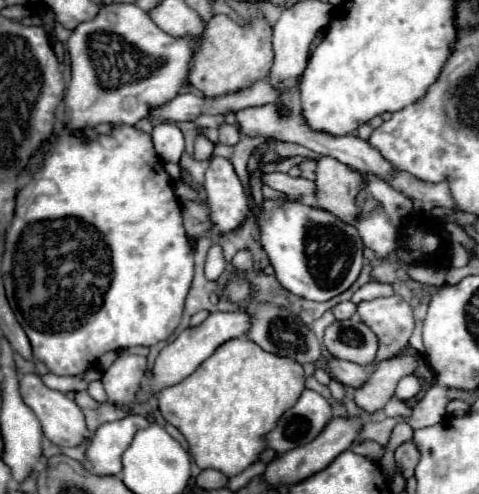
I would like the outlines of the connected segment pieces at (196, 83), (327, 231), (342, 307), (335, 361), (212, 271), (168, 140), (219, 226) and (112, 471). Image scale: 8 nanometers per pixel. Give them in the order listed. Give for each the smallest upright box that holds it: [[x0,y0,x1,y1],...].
[[188,14,272,98],[258,200,364,302],[332,302,356,320],[326,358,368,388],[204,242,228,280],[152,122,184,160],[204,158,248,238],[86,414,146,476]]

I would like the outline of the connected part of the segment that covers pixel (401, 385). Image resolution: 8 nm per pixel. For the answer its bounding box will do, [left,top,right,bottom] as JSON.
[396,376,420,400]

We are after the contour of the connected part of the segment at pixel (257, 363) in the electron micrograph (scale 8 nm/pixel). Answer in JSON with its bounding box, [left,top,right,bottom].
[158,338,304,478]

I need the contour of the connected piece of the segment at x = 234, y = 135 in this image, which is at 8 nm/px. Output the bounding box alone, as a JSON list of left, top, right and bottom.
[220,124,240,146]

